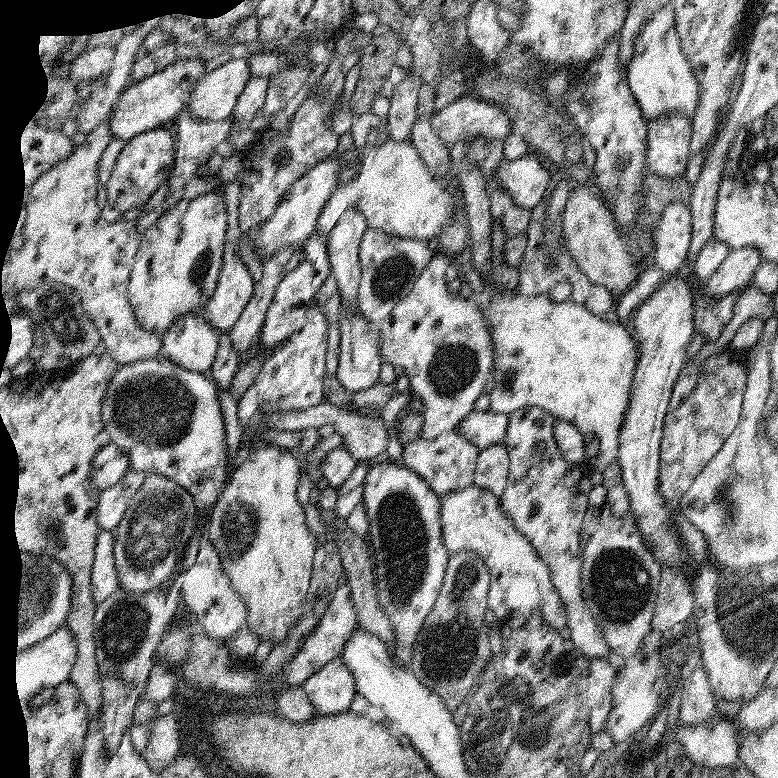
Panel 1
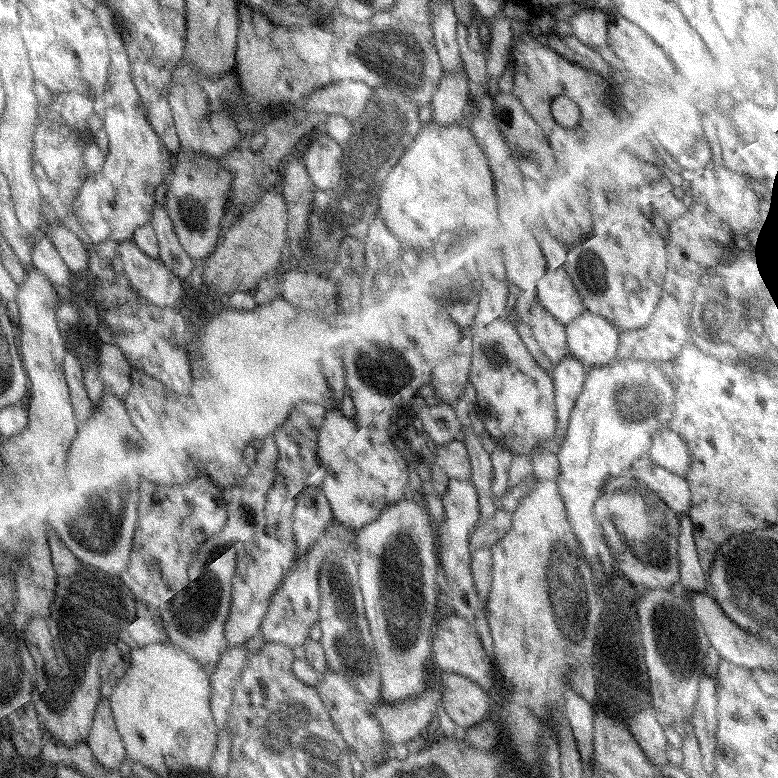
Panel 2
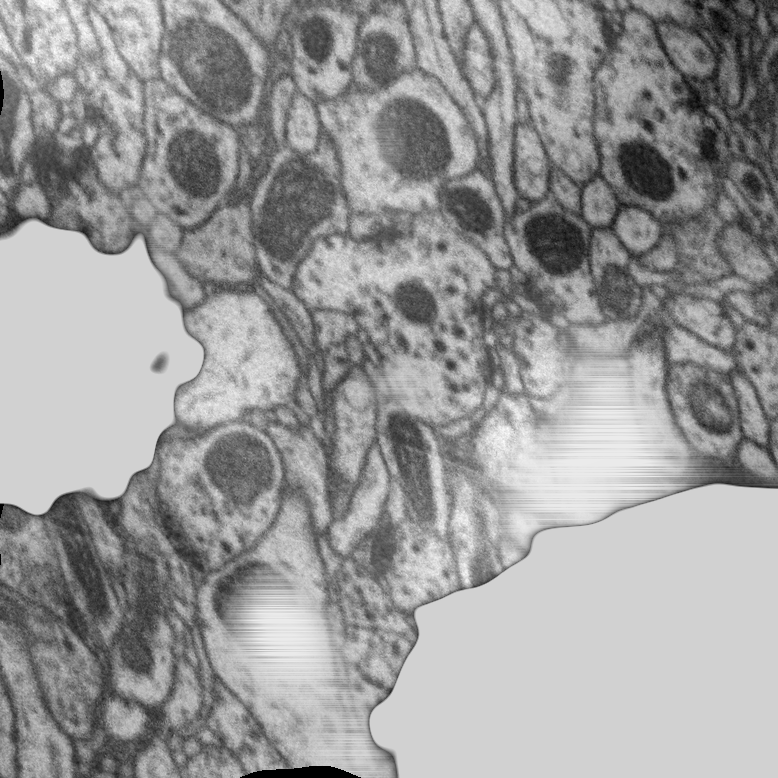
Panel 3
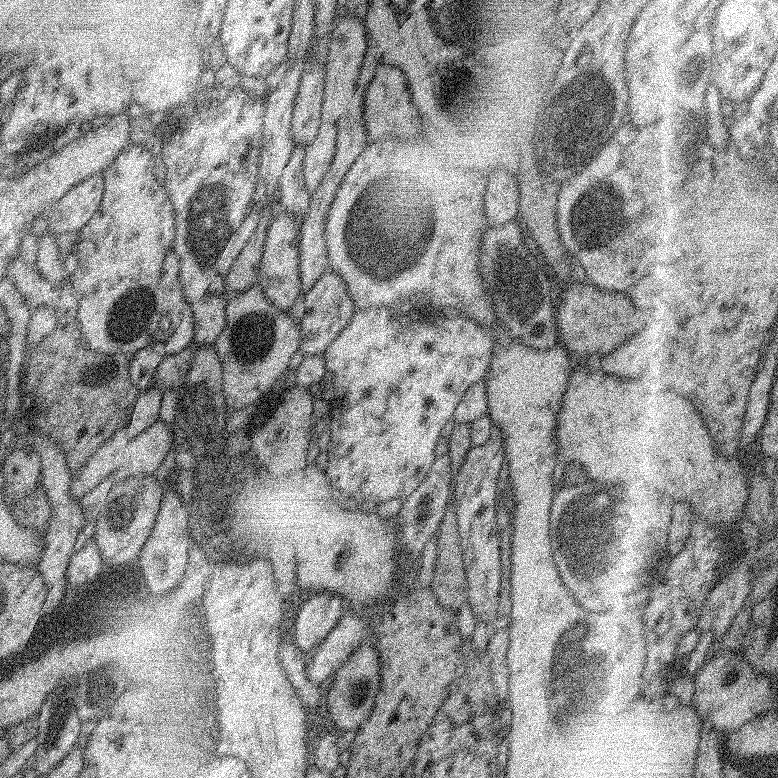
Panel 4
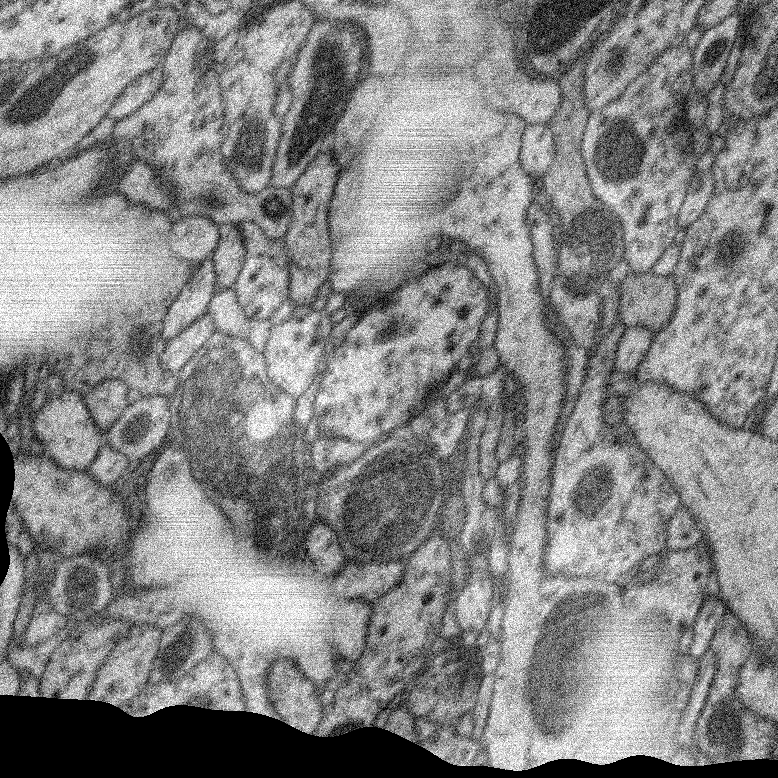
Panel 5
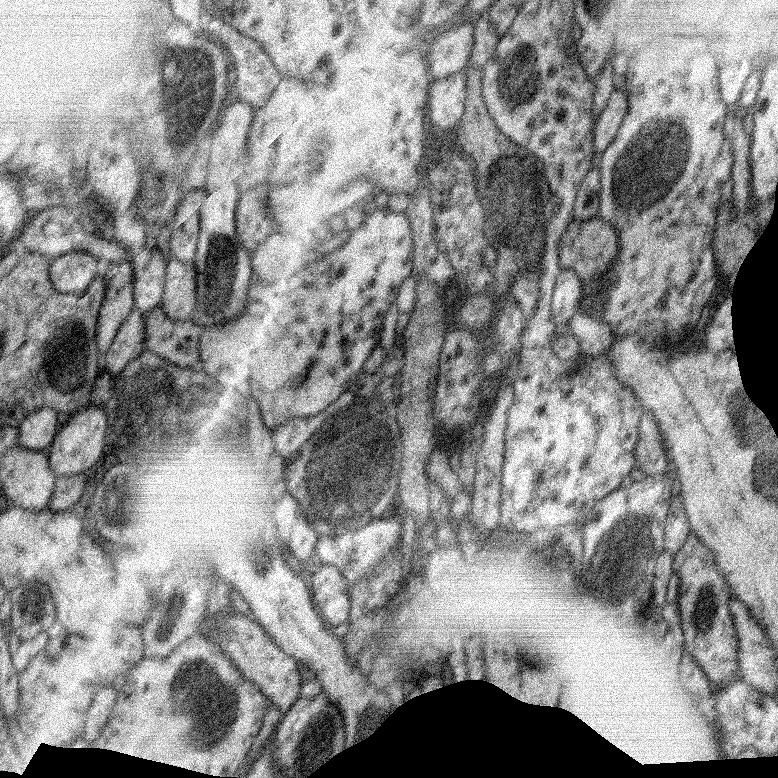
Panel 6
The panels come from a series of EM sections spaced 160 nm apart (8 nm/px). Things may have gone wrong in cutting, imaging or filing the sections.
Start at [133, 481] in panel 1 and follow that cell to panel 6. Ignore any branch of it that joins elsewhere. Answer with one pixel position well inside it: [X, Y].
[130, 343]

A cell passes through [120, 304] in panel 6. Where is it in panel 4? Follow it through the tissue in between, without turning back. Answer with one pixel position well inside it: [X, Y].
[142, 415]

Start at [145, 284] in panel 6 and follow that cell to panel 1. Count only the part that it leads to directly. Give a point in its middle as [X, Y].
[236, 285]

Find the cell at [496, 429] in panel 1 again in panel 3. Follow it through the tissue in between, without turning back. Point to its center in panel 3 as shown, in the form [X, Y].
[354, 400]

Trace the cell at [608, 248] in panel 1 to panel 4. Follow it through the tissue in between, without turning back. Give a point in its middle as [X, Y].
[592, 321]

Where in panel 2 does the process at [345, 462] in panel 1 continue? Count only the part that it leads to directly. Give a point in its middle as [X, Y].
[460, 503]

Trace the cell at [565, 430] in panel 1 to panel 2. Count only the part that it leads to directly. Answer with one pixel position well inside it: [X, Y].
[193, 599]

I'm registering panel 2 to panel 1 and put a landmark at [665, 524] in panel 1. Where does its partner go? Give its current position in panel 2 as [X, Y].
[173, 521]

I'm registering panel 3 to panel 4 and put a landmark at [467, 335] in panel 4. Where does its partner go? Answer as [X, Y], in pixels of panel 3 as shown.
[344, 265]

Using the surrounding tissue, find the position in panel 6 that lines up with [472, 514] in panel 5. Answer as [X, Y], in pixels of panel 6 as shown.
[432, 465]

